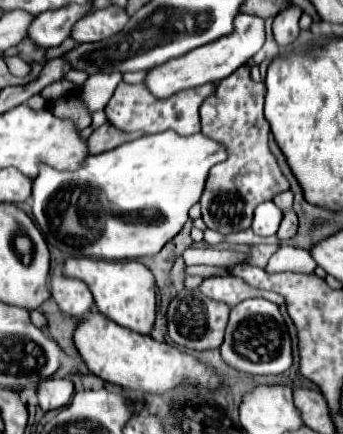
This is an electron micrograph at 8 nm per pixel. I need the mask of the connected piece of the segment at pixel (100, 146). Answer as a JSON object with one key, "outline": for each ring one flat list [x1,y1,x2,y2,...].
{"outline":[[102,124,98,130,94,130,88,138,88,154,102,154,106,150,112,150,124,142,130,142,134,138,138,138,140,134,134,132,134,134,126,134,126,132,120,132,116,130,112,124]]}

